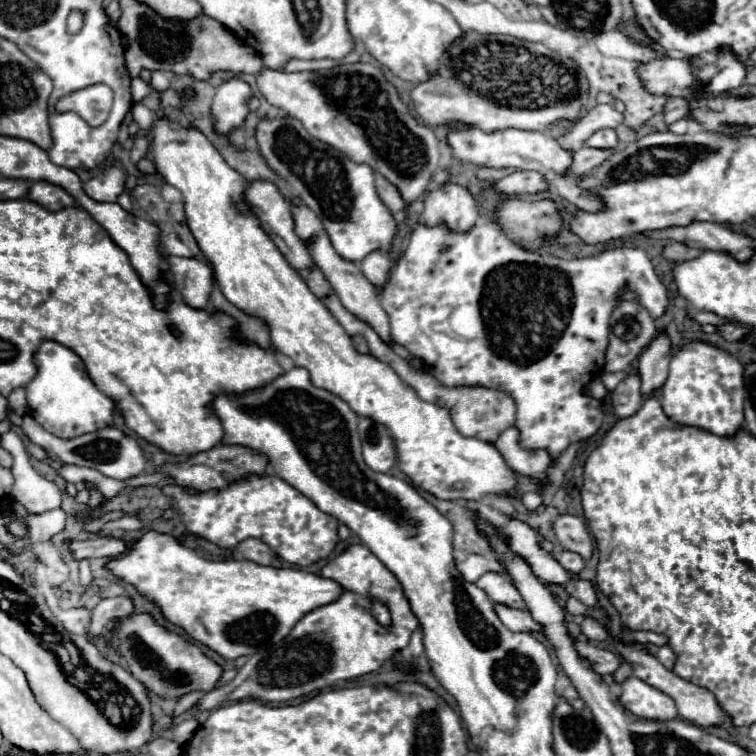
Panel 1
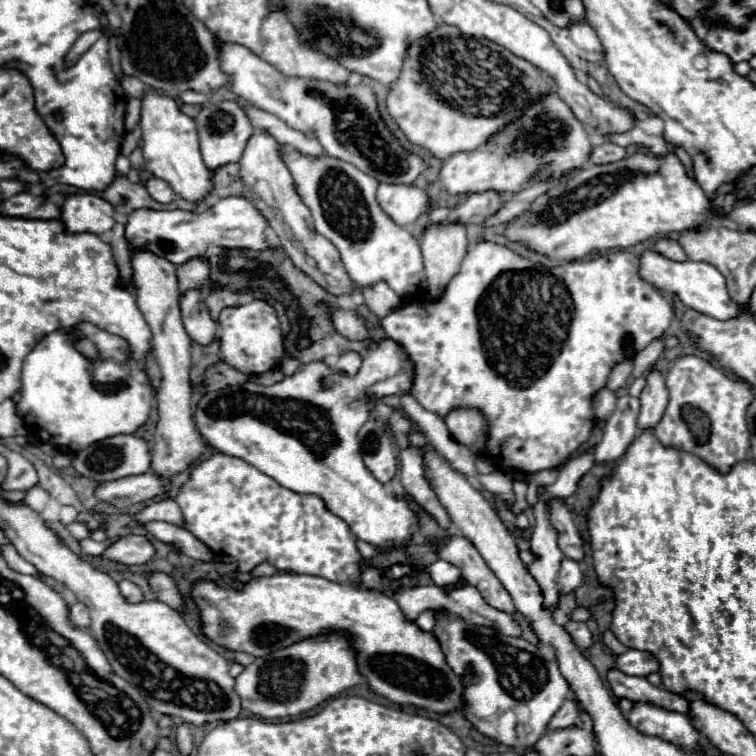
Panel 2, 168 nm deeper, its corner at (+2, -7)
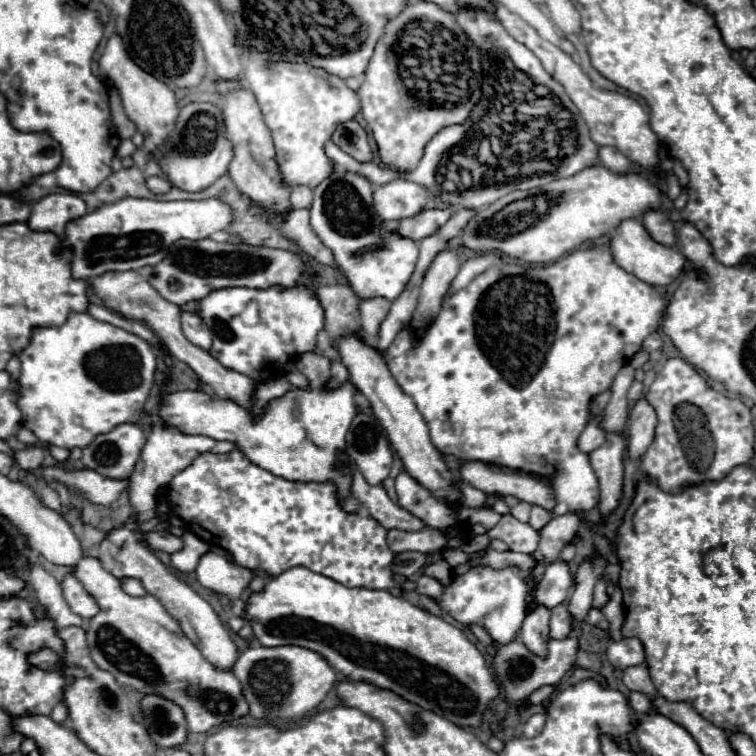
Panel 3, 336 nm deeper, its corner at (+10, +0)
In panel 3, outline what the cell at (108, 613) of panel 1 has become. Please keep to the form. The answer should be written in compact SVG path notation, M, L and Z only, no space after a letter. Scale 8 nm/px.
M122 578L120 584L122 584L122 590L124 590L126 594L130 594L130 596L144 596L144 594L146 594L142 582L136 580L136 578Z

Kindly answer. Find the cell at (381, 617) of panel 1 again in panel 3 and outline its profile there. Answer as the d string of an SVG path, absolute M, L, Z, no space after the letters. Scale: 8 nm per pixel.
M298 566L270 578L262 592L252 594L246 604L246 618L250 620L254 636L262 646L292 644L314 650L316 654L322 654L322 658L326 658L336 672L388 688L402 698L448 718L456 726L482 726L488 704L500 694L484 656L456 626L412 606L404 598L388 594L386 590L346 588L332 578Z

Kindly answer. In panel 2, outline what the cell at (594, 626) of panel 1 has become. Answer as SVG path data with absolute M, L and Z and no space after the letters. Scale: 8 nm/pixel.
M568 621L568 623L564 625L564 629L572 635L574 643L576 643L582 651L586 651L586 649L590 649L590 647L592 647L592 633L590 633L590 629L588 629L588 625L586 625L586 623Z

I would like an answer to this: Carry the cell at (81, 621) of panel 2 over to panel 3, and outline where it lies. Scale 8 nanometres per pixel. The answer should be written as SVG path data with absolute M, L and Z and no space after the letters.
M74 572L66 574L66 578L62 580L62 590L64 590L64 600L68 602L68 606L74 614L78 614L86 620L92 618L94 614L98 614L98 604L94 602L94 596L84 590L82 582L78 582Z

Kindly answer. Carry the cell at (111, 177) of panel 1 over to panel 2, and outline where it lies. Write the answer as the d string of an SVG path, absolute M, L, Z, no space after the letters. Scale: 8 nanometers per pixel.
M76 193L62 205L62 221L68 233L104 233L114 225L114 207L96 193Z

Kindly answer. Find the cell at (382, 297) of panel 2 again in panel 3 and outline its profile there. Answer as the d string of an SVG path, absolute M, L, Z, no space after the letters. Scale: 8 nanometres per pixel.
M370 298L360 302L360 312L362 312L362 328L364 334L376 338L378 336L378 326L382 324L382 318L386 318L390 310L390 302L386 298Z

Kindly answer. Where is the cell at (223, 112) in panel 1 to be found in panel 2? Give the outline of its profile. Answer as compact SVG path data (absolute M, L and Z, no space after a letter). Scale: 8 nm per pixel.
M216 101L210 107L202 109L196 117L196 127L200 137L200 151L210 171L216 171L226 163L238 161L242 157L246 141L254 135L254 127L250 125L246 111L236 101Z

